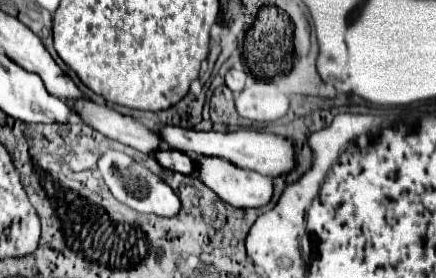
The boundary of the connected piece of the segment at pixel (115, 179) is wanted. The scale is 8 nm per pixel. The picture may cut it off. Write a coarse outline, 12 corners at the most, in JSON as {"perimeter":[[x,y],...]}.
{"perimeter":[[128,154],[98,160],[114,198],[136,212],[172,218],[182,202]]}

